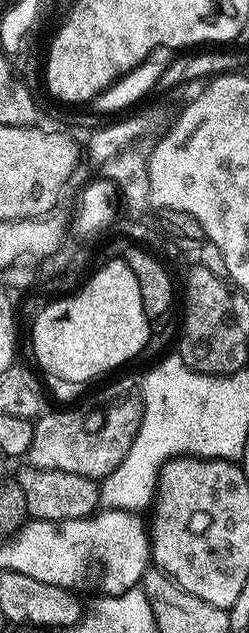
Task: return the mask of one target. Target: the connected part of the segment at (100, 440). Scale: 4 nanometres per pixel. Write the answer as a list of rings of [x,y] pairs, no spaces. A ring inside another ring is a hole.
[[[111,384],[100,396],[91,400],[91,413],[79,428],[79,416],[75,412],[48,410],[34,421],[33,442],[25,457],[26,463],[41,470],[65,470],[69,474],[81,474],[90,480],[102,481],[129,454],[133,438],[143,417],[143,397],[140,389],[131,384]]]

